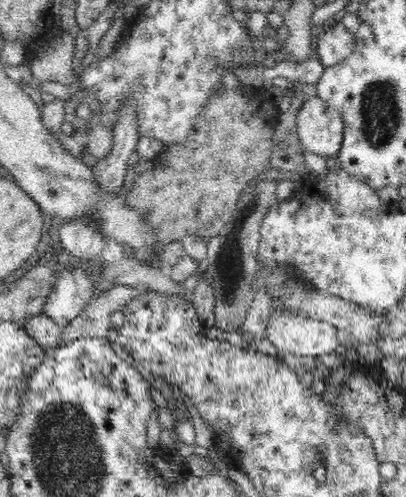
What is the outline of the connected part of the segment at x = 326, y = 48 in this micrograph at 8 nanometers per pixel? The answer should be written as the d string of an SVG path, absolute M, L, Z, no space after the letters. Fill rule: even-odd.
M338 26L325 30L315 40L315 53L323 66L337 65L352 53L356 34Z

